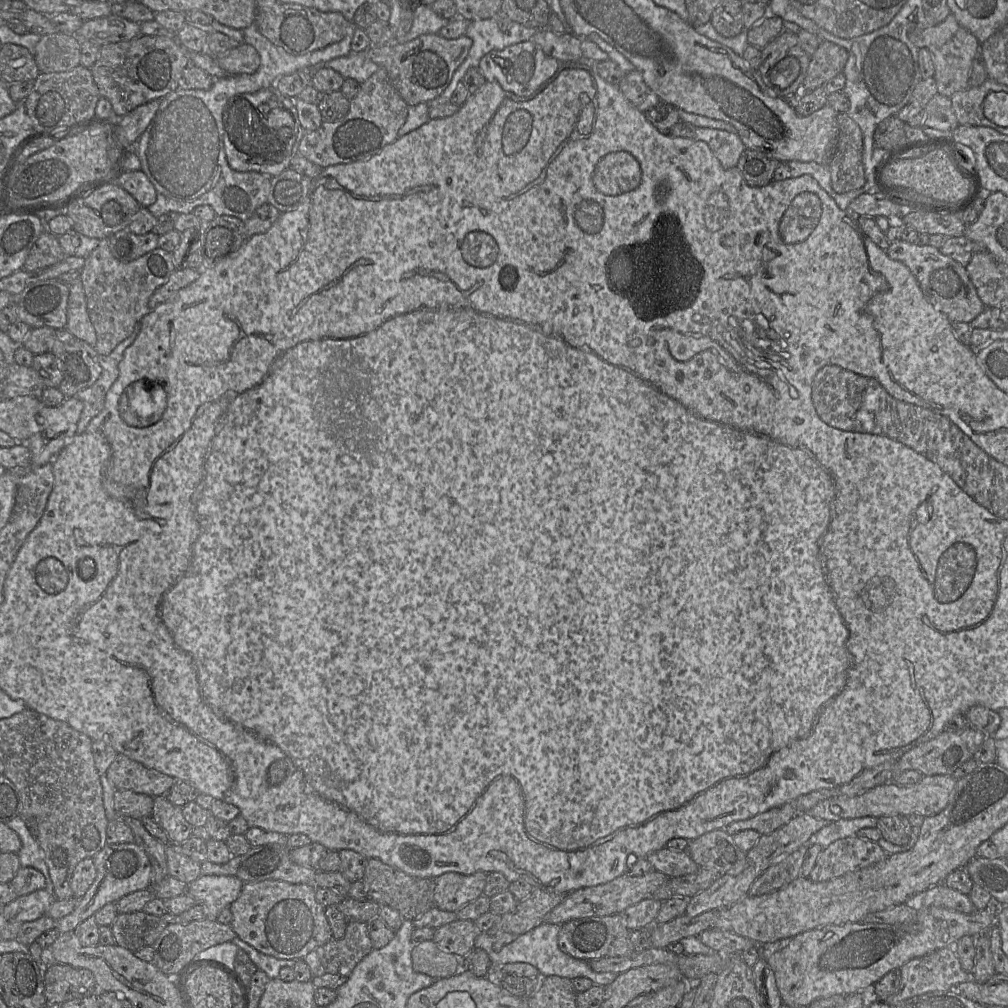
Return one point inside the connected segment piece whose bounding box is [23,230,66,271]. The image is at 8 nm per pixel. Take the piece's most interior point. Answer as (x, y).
(46, 251)

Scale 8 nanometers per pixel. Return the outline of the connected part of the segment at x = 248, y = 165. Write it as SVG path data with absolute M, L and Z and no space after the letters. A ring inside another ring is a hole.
M274 87L263 89L255 93L241 94L241 95L232 97L226 104L223 111L223 126L224 126L224 149L226 153L226 159L230 168L238 172L252 171L252 172L259 172L264 175L270 175L270 176L277 176L280 173L282 173L284 170L289 168L292 159L297 153L299 153L298 148L300 145L300 141L304 136L305 132L311 132L311 131L306 131L301 126L298 114L297 114L297 109L295 107L294 99L281 95L281 93L279 93Z

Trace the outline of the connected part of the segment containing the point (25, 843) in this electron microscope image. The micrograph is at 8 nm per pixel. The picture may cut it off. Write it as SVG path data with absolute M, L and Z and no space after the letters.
M21 816L14 817L6 825L19 835L22 842L21 849L17 854L21 866L32 867L40 871L45 877L45 889L54 894L54 886L45 862L45 853L38 844L32 828Z

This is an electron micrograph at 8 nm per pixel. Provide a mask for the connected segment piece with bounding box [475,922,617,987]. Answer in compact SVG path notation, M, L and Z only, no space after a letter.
M541 923L533 930L519 935L514 941L504 946L500 951L493 949L493 937L487 933L480 933L475 940L475 948L484 950L492 962L492 977L497 978L500 968L510 963L527 963L538 969L542 977L560 976L568 979L586 977L595 985L608 987L617 977L615 973L598 973L592 970L589 963L584 960L574 958L560 950L558 946L558 935L561 929L559 924Z

